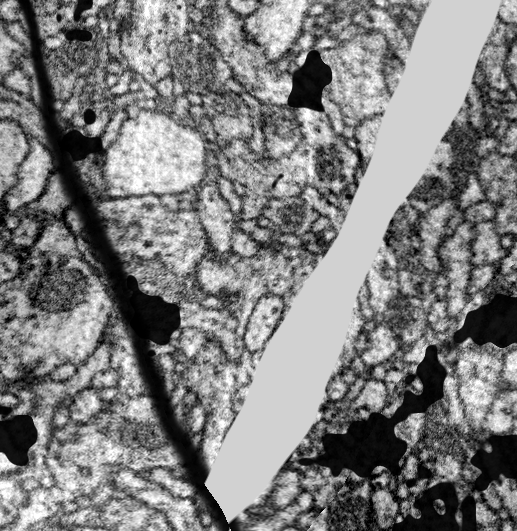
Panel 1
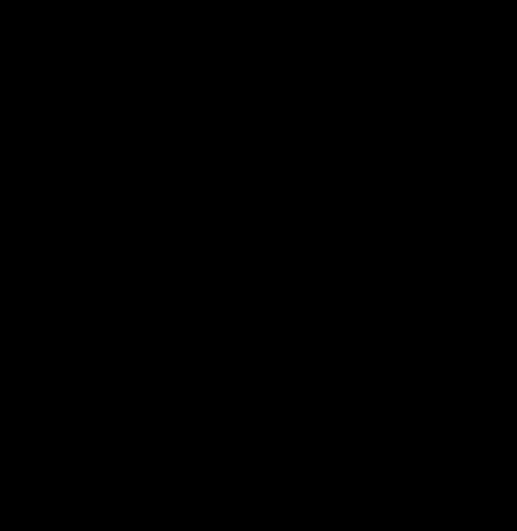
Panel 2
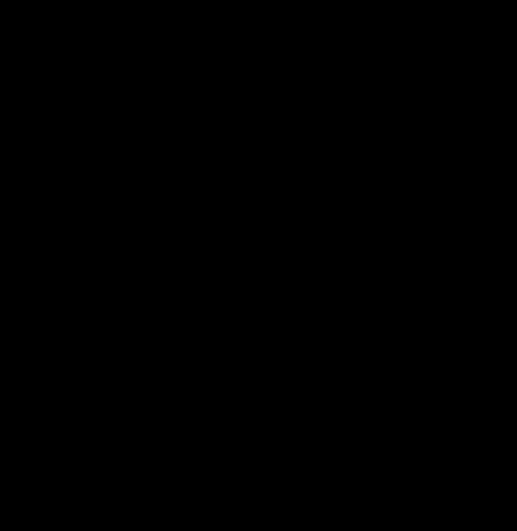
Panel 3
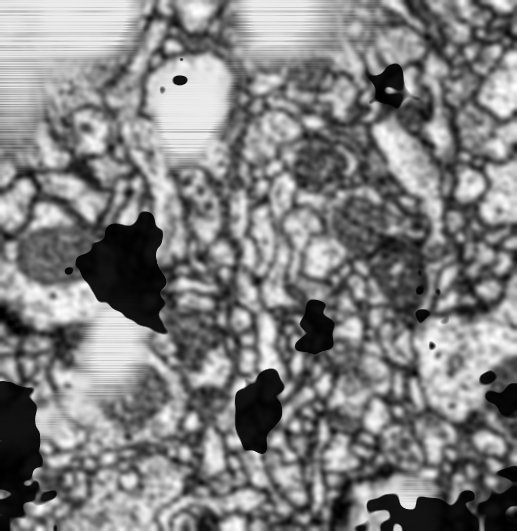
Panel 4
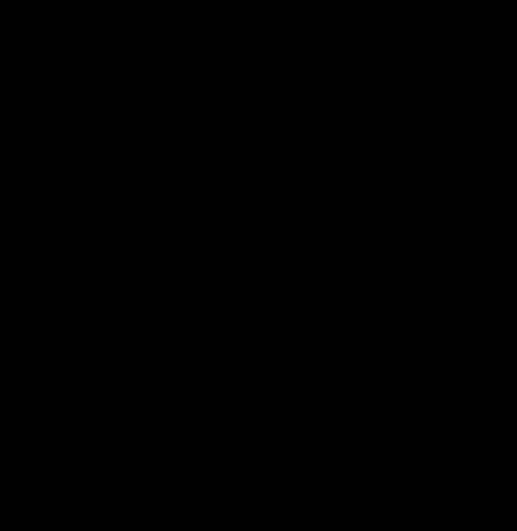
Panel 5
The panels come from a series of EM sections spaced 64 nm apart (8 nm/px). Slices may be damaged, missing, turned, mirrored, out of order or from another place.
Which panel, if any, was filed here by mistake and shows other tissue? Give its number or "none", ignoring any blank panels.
none

